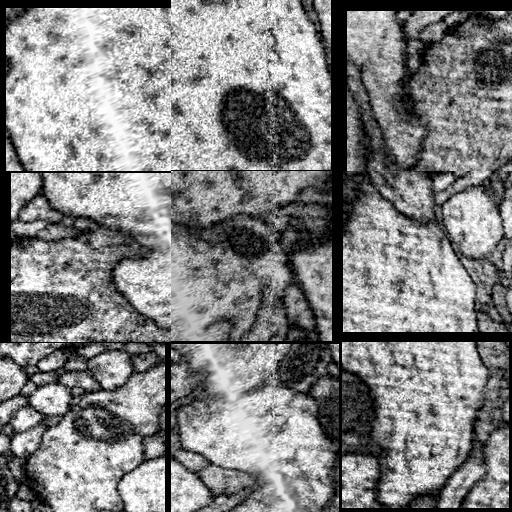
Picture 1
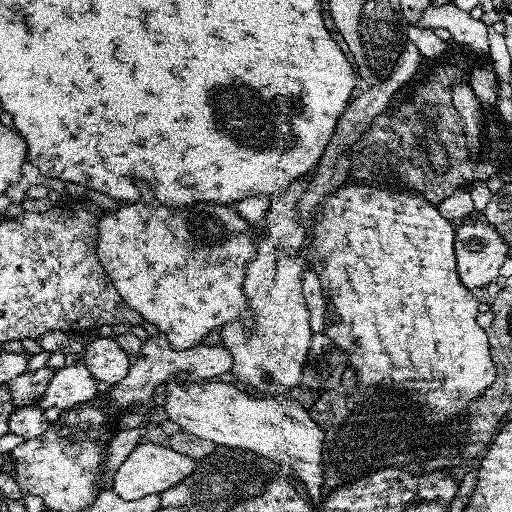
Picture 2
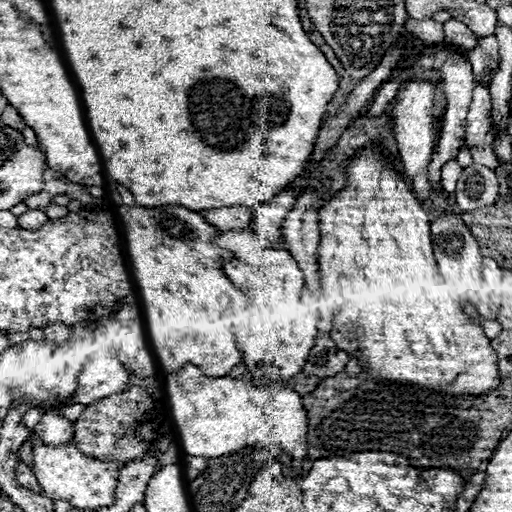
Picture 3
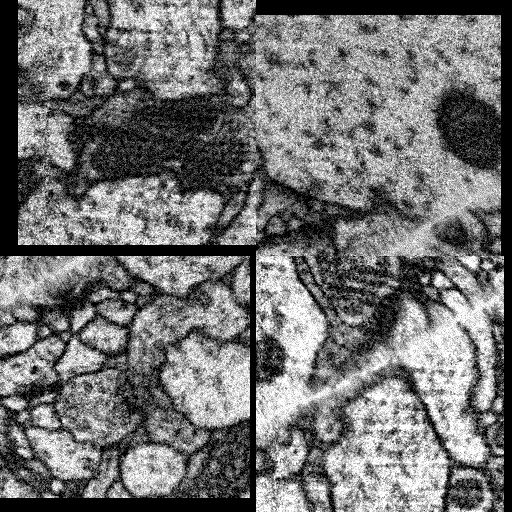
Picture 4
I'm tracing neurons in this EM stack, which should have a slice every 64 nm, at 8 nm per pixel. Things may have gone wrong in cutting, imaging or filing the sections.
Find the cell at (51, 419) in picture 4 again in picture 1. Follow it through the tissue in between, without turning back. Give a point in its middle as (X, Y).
(27, 419)

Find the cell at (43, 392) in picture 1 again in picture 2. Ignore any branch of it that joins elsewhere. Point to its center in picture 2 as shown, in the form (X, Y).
(71, 385)

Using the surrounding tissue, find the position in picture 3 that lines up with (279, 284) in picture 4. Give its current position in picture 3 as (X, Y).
(286, 41)

